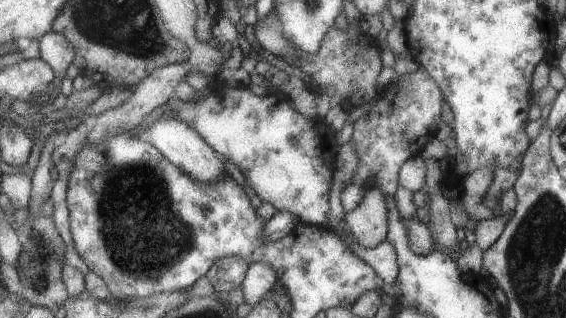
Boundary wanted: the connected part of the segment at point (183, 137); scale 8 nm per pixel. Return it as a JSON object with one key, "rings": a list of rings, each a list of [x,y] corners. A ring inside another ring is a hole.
{"rings":[[[160,118],[153,122],[146,130],[149,132],[149,142],[155,146],[173,165],[178,165],[187,173],[205,184],[217,184],[221,178],[227,178],[230,174],[224,166],[224,160],[218,152],[215,152],[208,142],[187,122],[173,120],[173,118]]]}

